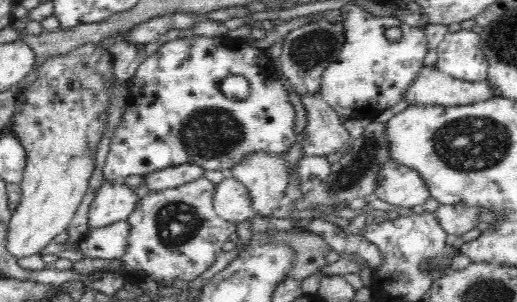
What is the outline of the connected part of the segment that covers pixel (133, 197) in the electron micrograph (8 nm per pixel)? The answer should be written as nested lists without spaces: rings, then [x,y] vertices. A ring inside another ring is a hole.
[[[105,181],[95,194],[88,213],[88,229],[126,220],[137,207],[141,195],[124,183]]]

